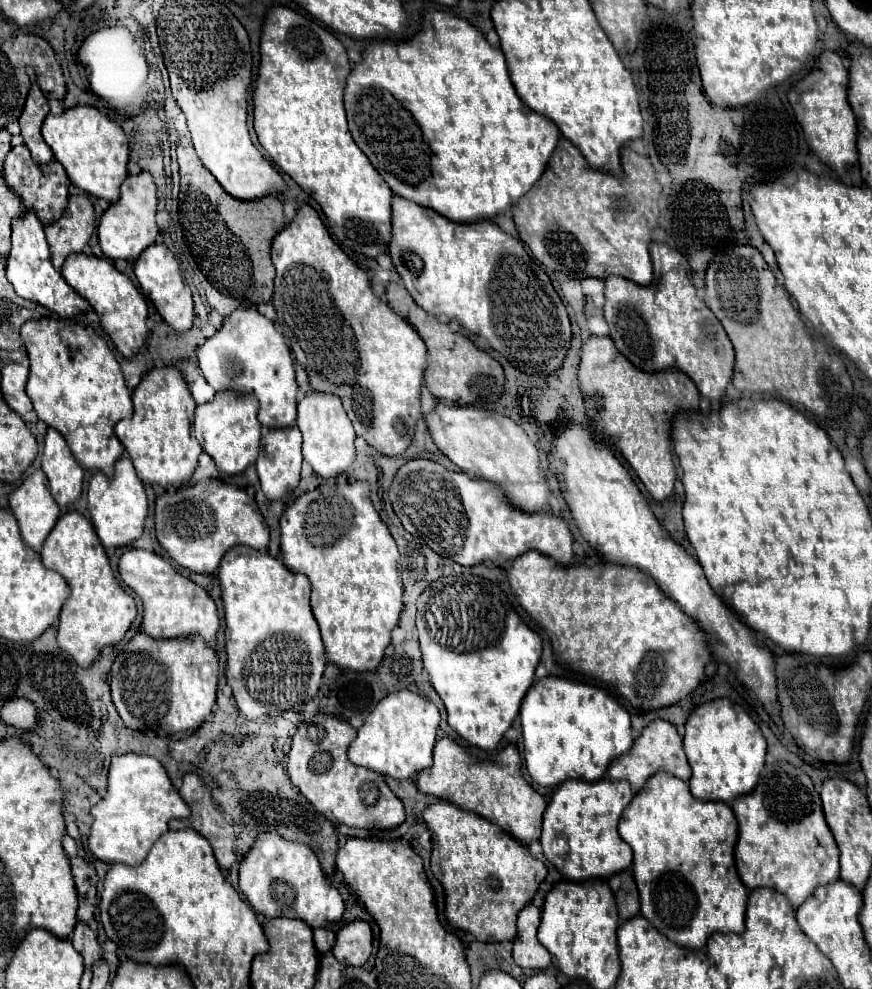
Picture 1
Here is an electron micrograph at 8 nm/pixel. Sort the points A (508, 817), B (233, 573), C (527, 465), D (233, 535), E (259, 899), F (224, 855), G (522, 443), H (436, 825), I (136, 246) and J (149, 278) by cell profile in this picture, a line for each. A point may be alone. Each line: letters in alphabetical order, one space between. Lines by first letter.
A
B
C G
D
E
F
H
I
J

